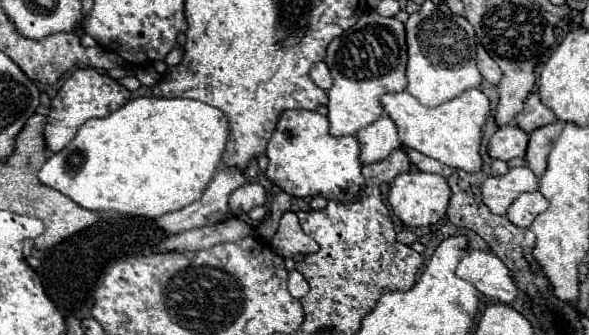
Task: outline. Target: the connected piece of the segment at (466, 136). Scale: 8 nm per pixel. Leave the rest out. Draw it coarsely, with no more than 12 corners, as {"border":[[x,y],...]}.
{"border":[[478,88],[436,108],[382,96],[404,146],[482,170],[490,100]]}

